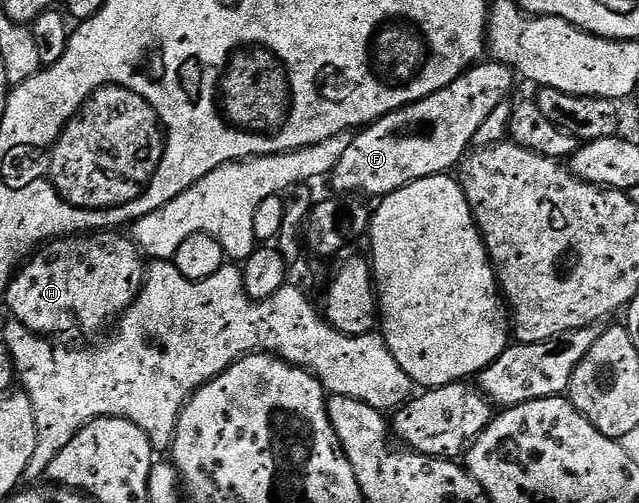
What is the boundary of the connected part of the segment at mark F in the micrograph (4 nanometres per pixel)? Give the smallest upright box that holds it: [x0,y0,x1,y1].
[330,60,518,196]

